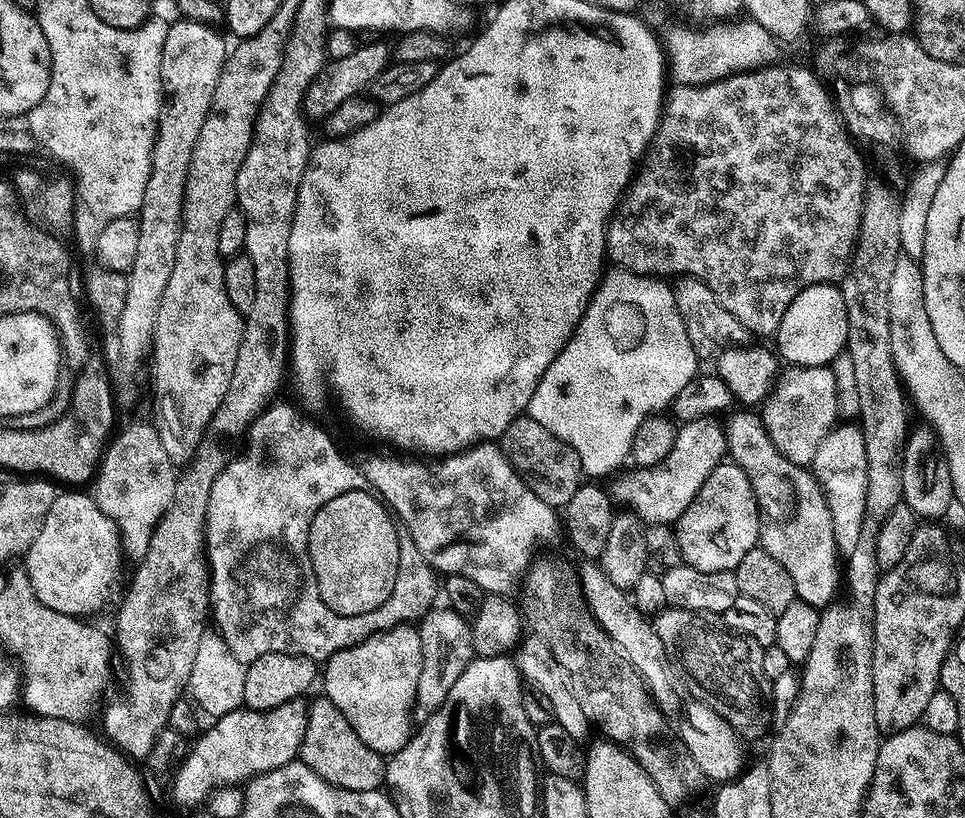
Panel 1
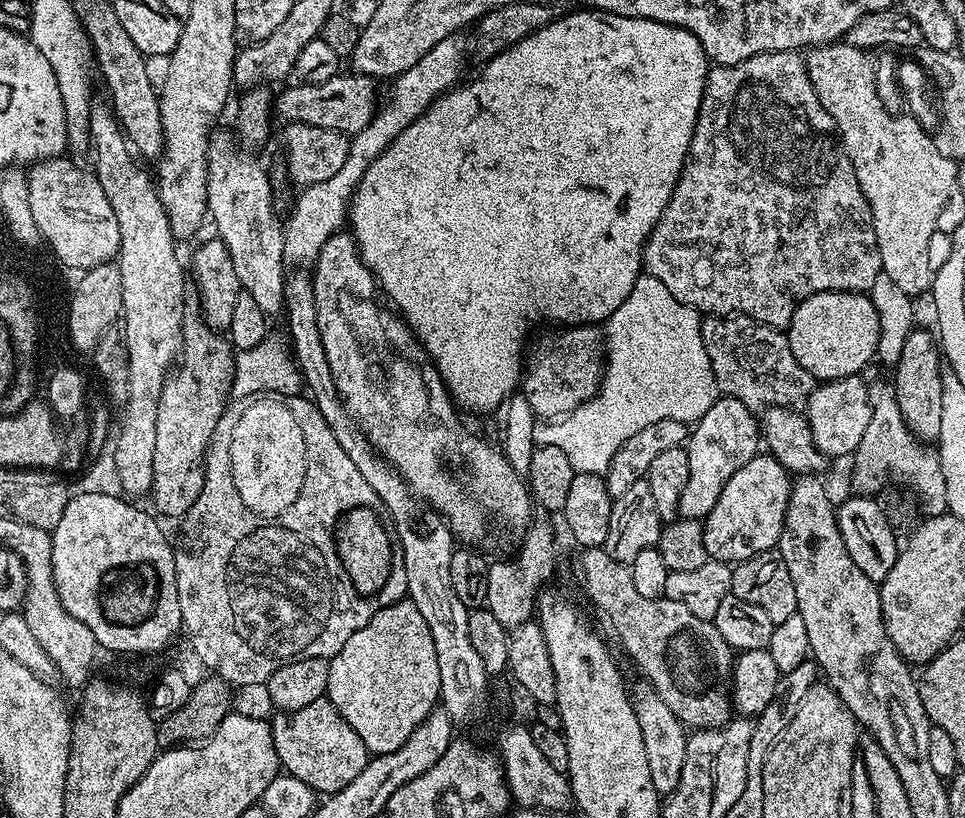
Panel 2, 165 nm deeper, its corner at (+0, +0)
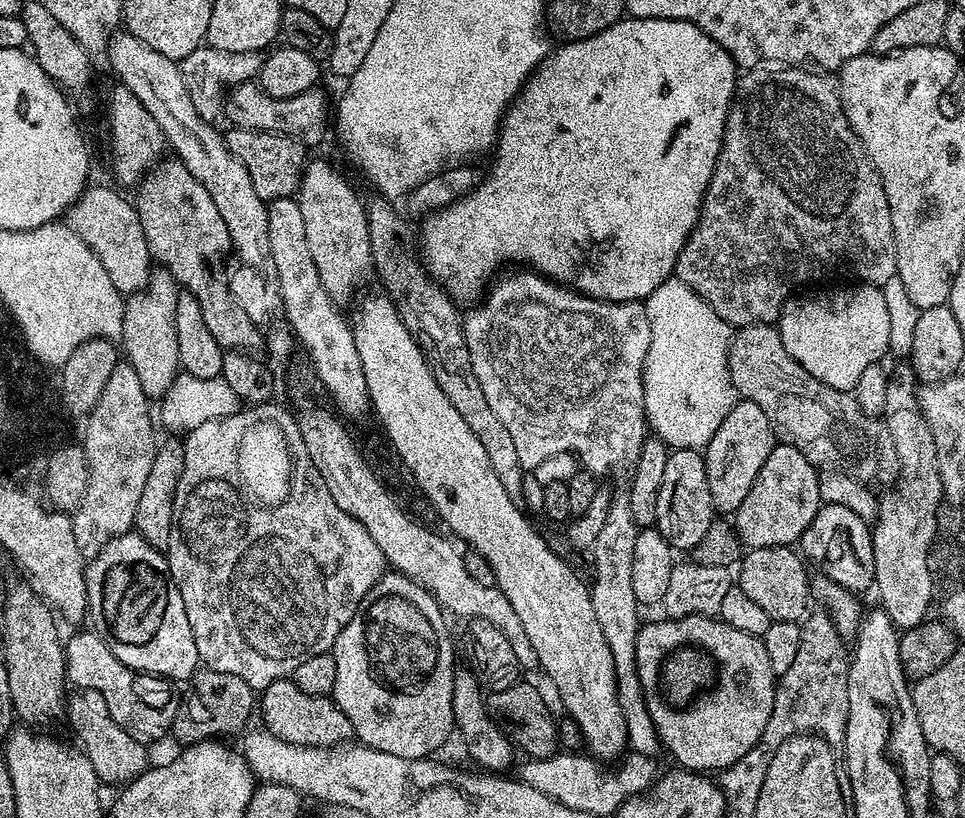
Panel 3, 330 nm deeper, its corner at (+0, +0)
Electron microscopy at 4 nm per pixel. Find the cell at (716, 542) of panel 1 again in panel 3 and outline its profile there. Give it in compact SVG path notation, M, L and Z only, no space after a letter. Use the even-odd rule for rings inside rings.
M777 443L770 450L770 458L766 458L766 466L758 470L750 494L742 498L742 506L734 514L734 527L741 545L745 549L795 545L820 509L820 475L817 465L810 463L806 454L789 444Z

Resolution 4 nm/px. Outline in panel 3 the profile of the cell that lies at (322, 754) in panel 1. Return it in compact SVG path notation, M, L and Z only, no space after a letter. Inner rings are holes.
M291 678L270 682L258 696L258 712L264 715L263 727L274 738L282 738L282 742L290 742L305 748L334 748L337 744L346 744L353 739L350 718L342 714L342 710L331 696L315 696L302 694L298 686L294 686Z

